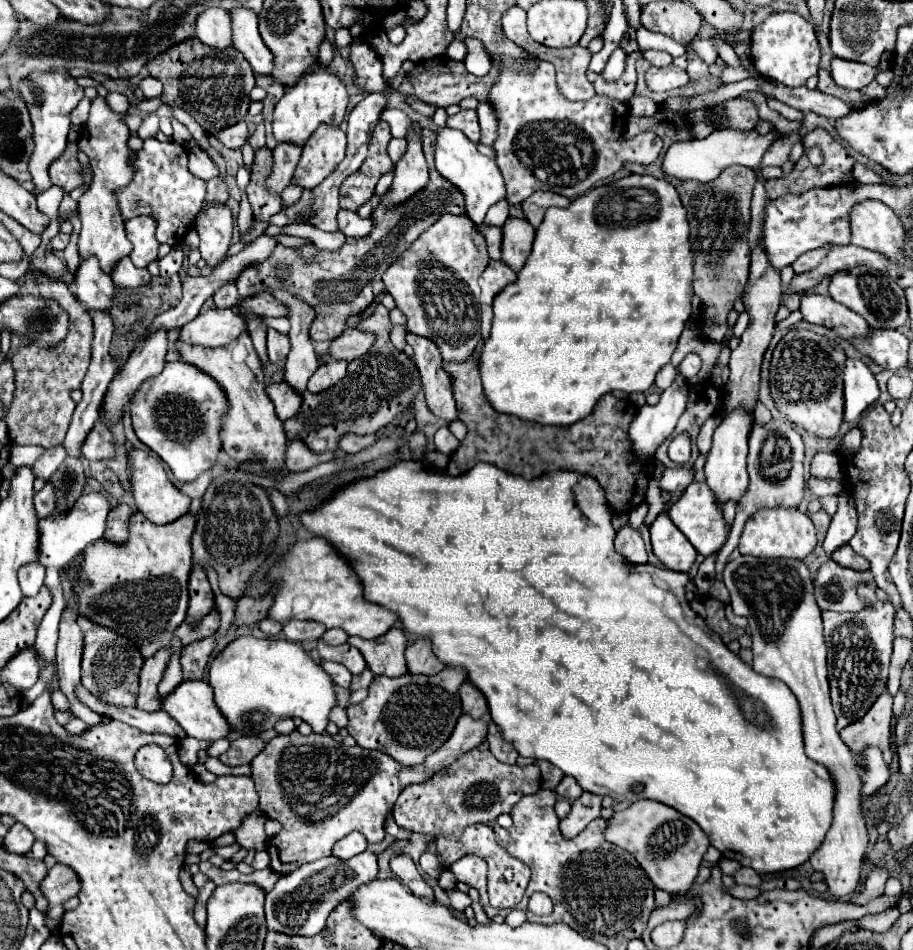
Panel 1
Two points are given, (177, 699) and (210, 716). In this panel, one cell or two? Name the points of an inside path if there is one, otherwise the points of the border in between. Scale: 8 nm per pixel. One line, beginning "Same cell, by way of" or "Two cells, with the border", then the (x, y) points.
Same cell, by way of (193, 710)

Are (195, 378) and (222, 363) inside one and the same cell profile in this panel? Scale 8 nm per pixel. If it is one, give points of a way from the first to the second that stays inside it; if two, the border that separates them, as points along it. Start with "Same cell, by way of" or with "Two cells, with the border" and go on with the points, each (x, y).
Two cells, with the border (182, 360), (185, 360), (188, 364), (194, 364), (200, 370), (207, 372), (212, 378), (215, 378), (216, 382), (224, 387), (229, 405)

